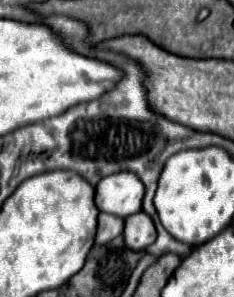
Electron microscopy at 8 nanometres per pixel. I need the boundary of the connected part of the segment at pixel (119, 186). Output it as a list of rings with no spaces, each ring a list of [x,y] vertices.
[[[118,172],[106,176],[96,186],[96,206],[100,212],[116,214],[116,216],[130,216],[142,210],[144,198],[144,184],[134,172]]]

